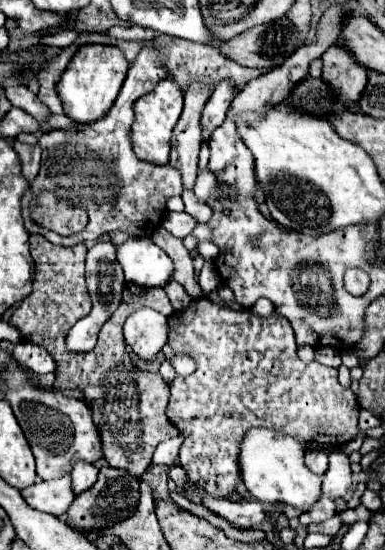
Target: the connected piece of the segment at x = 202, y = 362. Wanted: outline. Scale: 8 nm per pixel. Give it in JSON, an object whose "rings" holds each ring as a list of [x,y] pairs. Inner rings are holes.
{"rings":[[[199,297],[199,299],[193,299],[191,305],[183,311],[177,311],[173,313],[169,319],[169,345],[177,351],[177,353],[187,353],[191,355],[195,361],[197,361],[197,371],[191,375],[191,377],[177,377],[169,387],[171,387],[171,397],[169,397],[169,405],[167,405],[167,417],[169,421],[185,435],[185,441],[181,445],[181,451],[179,451],[179,459],[181,459],[181,467],[187,471],[189,475],[189,481],[201,485],[203,489],[207,489],[209,493],[217,495],[217,497],[229,497],[237,485],[237,481],[241,479],[239,475],[239,467],[237,467],[237,453],[239,453],[239,443],[243,439],[243,435],[247,433],[247,429],[251,427],[267,427],[267,429],[277,429],[277,431],[283,431],[283,433],[289,433],[293,435],[297,441],[301,443],[317,443],[317,445],[345,445],[349,441],[353,441],[357,435],[359,435],[359,427],[357,427],[357,417],[359,417],[359,403],[353,395],[351,389],[343,389],[337,381],[337,369],[333,367],[325,367],[317,361],[313,363],[303,363],[299,357],[297,357],[297,349],[295,349],[295,335],[293,335],[293,329],[291,329],[291,323],[279,315],[279,313],[271,313],[269,317],[261,317],[261,315],[255,315],[247,309],[243,311],[231,311],[231,309],[221,309],[217,307],[213,301],[209,301],[207,297]]]}

